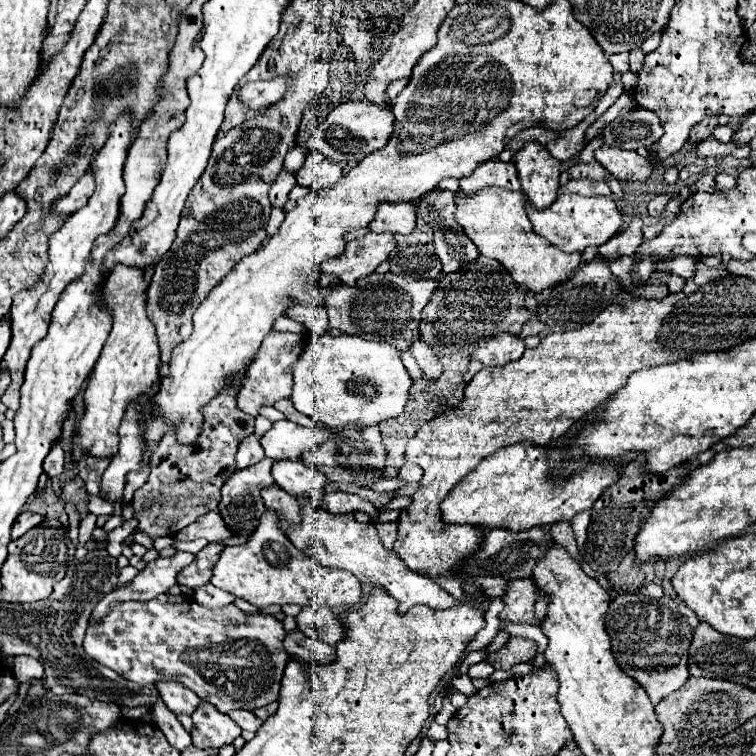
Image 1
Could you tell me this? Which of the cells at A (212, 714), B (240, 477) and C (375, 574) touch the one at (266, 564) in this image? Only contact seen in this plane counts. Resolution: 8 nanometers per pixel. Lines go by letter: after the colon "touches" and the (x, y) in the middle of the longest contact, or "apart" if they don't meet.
A: apart
B: touches (259, 522)
C: touches (314, 559)

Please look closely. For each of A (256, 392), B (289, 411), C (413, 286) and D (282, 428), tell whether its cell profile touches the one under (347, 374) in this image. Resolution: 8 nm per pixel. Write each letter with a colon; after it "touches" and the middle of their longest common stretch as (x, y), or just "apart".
A: touches (294, 363)
B: touches (302, 412)
C: touches (373, 340)
D: touches (326, 427)

